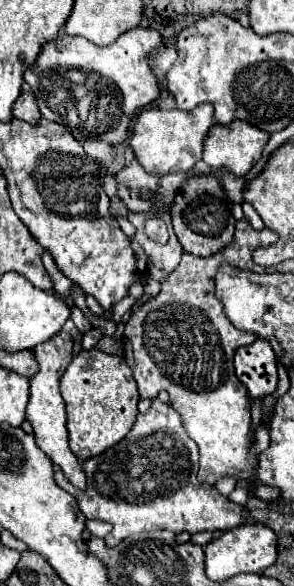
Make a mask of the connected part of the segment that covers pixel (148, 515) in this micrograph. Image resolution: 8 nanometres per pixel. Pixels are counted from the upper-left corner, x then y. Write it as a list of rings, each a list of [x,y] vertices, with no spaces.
[[[154,399],[154,405],[146,415],[138,415],[132,431],[114,447],[104,451],[98,457],[82,461],[82,469],[86,473],[86,489],[76,489],[70,481],[66,481],[62,471],[54,473],[56,485],[76,497],[80,511],[86,519],[100,519],[112,525],[112,531],[104,537],[108,547],[118,545],[124,537],[136,533],[148,533],[158,529],[168,529],[172,533],[198,533],[198,531],[228,531],[242,523],[242,505],[232,505],[232,501],[216,491],[214,485],[202,485],[196,479],[198,473],[198,447],[186,435],[180,415],[166,403]]]

